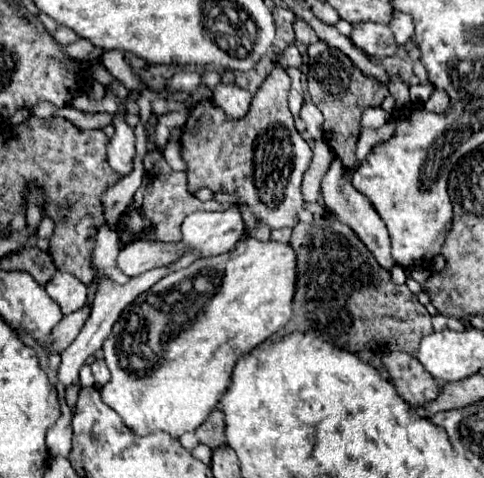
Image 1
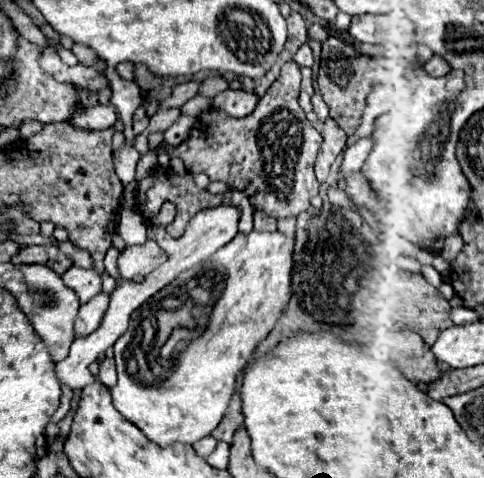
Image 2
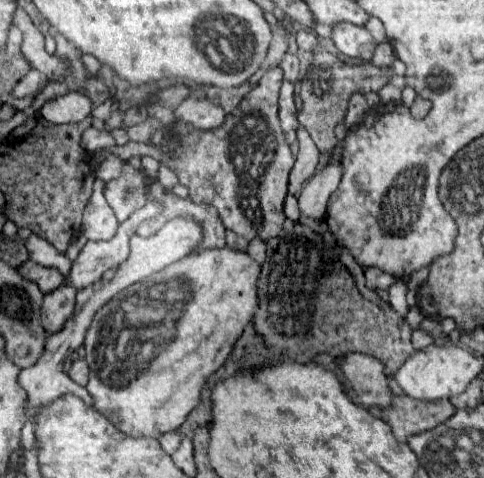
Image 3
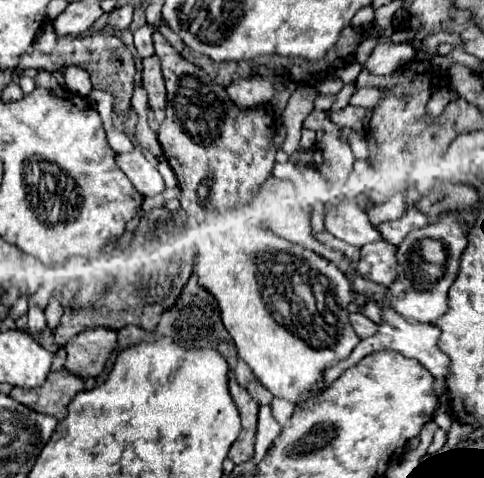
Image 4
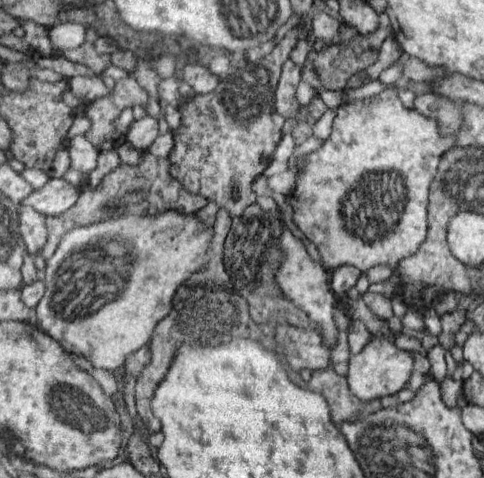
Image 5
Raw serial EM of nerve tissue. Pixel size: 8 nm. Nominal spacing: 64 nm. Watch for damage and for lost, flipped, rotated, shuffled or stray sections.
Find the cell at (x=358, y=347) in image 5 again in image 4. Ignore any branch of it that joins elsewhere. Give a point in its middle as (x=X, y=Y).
(x=36, y=323)

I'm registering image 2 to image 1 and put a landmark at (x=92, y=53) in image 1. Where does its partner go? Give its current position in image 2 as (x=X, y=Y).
(x=107, y=64)

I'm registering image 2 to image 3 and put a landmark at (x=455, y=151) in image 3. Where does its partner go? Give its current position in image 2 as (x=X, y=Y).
(x=474, y=109)

